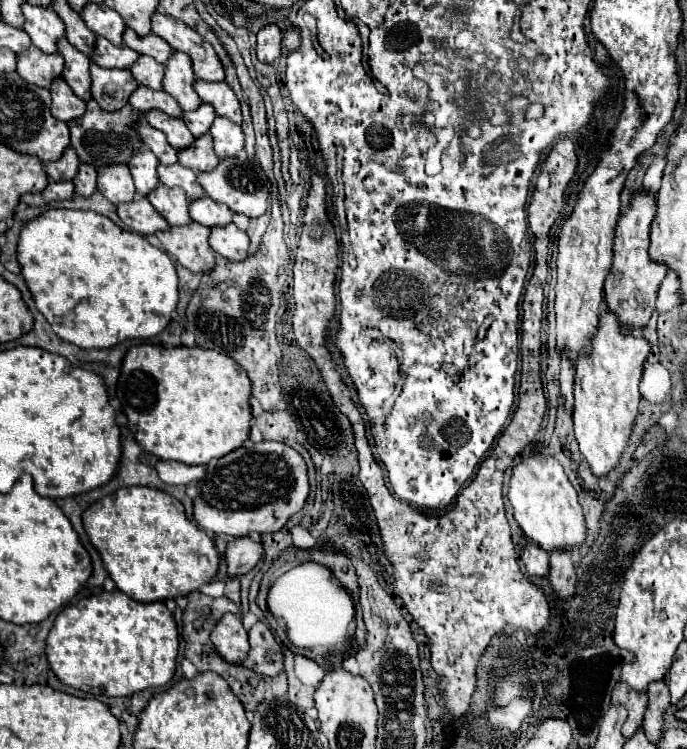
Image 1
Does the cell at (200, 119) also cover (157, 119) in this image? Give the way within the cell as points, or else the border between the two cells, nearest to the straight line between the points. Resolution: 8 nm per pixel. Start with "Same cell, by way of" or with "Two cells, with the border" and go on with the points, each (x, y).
Two cells, with the border (183, 118), (185, 124), (188, 126), (189, 132), (192, 133), (192, 135), (195, 138)

